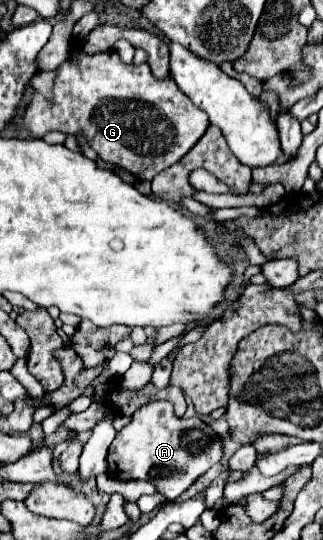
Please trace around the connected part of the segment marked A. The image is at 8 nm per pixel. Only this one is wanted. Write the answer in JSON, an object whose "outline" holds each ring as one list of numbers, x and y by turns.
{"outline":[[154,400,134,412,132,422,124,426,108,450,108,476,116,480,148,480,168,500,182,496,194,480,198,480,210,466,220,462,222,442,214,430,198,416,178,418,172,404]]}

